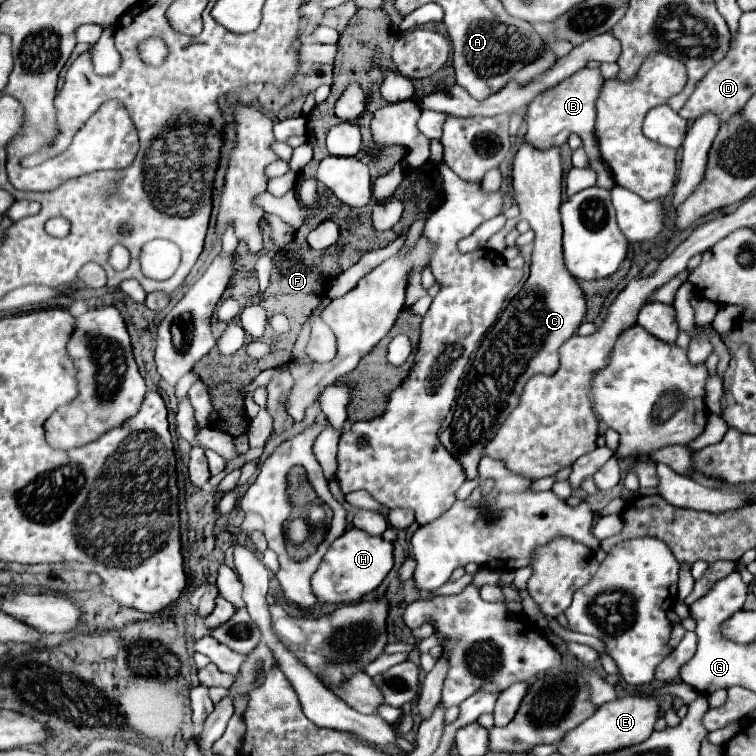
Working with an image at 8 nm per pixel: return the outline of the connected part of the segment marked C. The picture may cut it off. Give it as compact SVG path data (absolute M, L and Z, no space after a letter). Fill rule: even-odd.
M525 138L515 154L513 160L513 200L519 206L521 220L527 220L531 230L535 230L533 240L533 258L531 258L531 274L523 286L523 290L509 302L505 312L501 314L499 322L493 326L495 338L485 338L475 354L473 364L469 366L469 372L463 380L463 386L457 396L455 412L453 412L453 424L447 426L439 440L441 444L453 452L453 456L461 462L465 468L465 478L473 480L479 476L477 466L483 456L485 444L493 440L497 434L497 428L505 422L505 418L511 414L511 410L517 406L521 390L525 382L535 374L553 374L559 368L559 348L563 342L567 342L577 328L581 326L587 306L583 292L579 284L571 278L563 264L563 252L561 252L561 218L559 218L559 206L561 206L561 178L563 178L563 166L561 166L561 152L559 148L547 148L541 152L539 148L533 148L531 144L525 144Z

